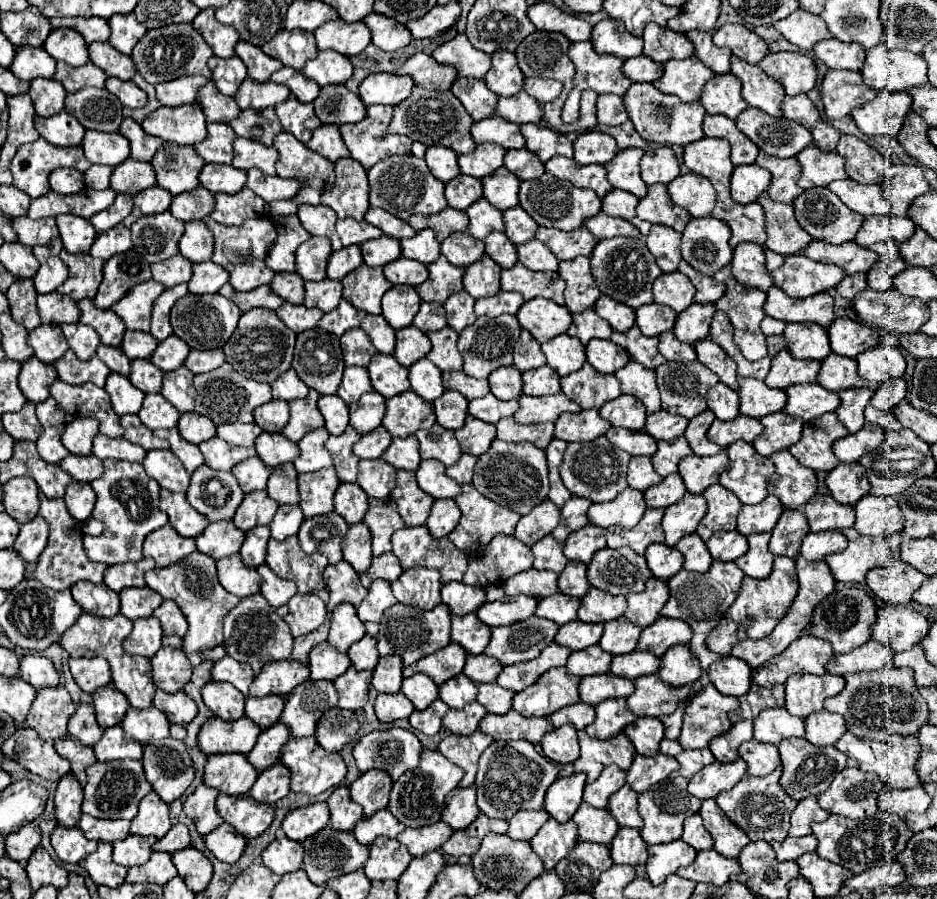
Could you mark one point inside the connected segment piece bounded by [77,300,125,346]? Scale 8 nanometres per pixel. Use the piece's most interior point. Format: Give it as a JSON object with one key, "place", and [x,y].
{"place":[110,327]}

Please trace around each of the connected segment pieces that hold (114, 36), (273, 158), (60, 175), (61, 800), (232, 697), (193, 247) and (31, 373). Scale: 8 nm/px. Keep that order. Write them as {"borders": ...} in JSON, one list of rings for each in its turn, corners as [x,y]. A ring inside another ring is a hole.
{"borders":[[[[115,14],[111,16],[109,24],[111,24],[109,44],[127,56],[147,32],[145,26],[139,26],[139,22],[135,22],[135,14]]],[[[237,138],[233,142],[235,156],[233,166],[241,170],[259,168],[263,174],[275,174],[275,162],[277,162],[277,150],[267,148],[261,142],[251,142],[247,138]]],[[[71,168],[53,170],[49,184],[51,184],[51,190],[59,192],[59,194],[75,194],[85,188],[83,174],[79,170],[71,170]]],[[[67,774],[59,780],[55,792],[55,816],[57,822],[65,828],[73,828],[79,824],[81,818],[81,802],[83,802],[83,788],[73,774]]],[[[209,682],[203,686],[203,702],[223,720],[239,720],[245,712],[245,696],[233,684]]],[[[185,222],[185,234],[179,240],[179,252],[189,262],[205,262],[213,256],[213,234],[205,222]]],[[[29,358],[27,362],[21,364],[19,372],[19,388],[27,400],[33,404],[43,402],[49,398],[49,388],[57,380],[57,370],[55,366],[47,366],[39,362],[39,358]]]]}

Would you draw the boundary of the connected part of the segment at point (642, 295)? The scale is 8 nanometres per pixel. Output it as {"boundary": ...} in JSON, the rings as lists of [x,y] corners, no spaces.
{"boundary":[[[611,238],[611,240],[599,240],[591,254],[591,272],[595,276],[595,282],[601,290],[601,294],[623,302],[631,308],[639,308],[643,304],[651,304],[651,286],[655,278],[661,274],[661,268],[655,264],[655,256],[649,252],[645,242],[635,238]]]}

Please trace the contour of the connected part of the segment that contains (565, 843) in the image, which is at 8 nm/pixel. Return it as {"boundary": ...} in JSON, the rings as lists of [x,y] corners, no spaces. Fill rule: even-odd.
{"boundary":[[[549,818],[539,832],[531,838],[533,850],[543,858],[545,868],[553,870],[561,858],[565,858],[577,844],[577,826],[573,820],[559,824]]]}

